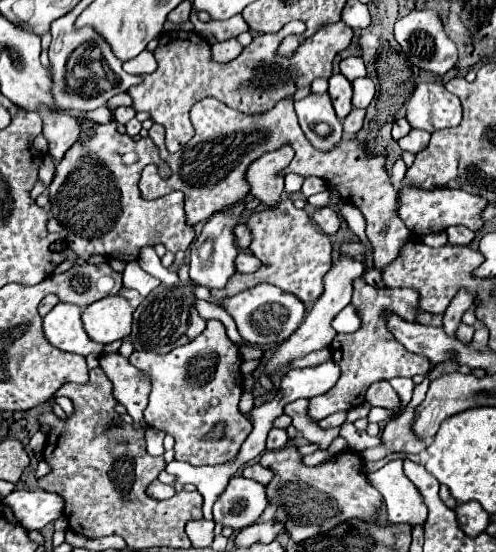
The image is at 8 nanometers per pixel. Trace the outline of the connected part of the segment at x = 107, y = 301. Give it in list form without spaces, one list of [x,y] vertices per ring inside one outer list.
[[[107,296],[93,302],[81,314],[89,338],[99,344],[111,344],[131,332],[131,304],[121,296]]]

